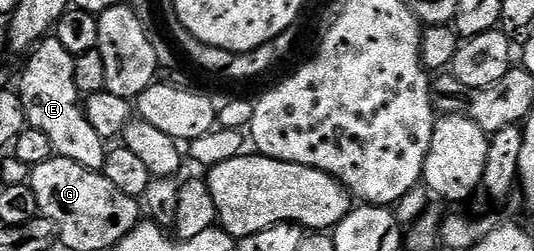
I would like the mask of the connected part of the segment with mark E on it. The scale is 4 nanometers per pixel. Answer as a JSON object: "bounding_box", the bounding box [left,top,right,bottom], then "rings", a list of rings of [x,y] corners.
{"bounding_box":[16,34,108,170],"rings":[[[54,34],[47,36],[25,57],[26,69],[16,91],[22,98],[27,125],[48,134],[57,155],[85,168],[100,170],[106,161],[108,148],[100,134],[92,130],[92,122],[86,120],[86,110],[80,103],[76,86],[74,58],[75,55],[69,53]]]}

